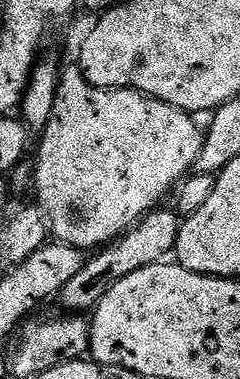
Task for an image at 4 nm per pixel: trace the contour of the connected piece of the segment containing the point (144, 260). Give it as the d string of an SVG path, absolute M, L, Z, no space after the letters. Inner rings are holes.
M165 206L158 207L141 217L128 232L118 236L108 246L102 247L96 254L90 255L85 261L85 268L63 286L59 294L59 301L66 313L85 314L97 307L97 303L107 294L115 282L127 278L127 274L135 274L135 270L143 270L152 264L162 263L165 256L174 251L177 247L177 235L181 229L182 221L176 211L165 209Z

